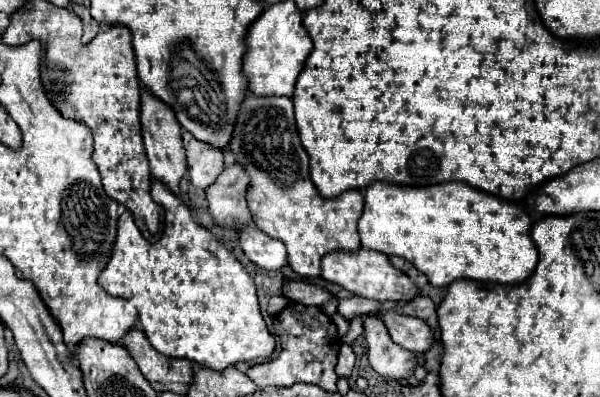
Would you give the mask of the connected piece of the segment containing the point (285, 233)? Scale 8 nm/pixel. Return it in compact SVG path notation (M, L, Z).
M247 94L239 106L239 114L235 120L235 128L233 128L233 136L231 136L231 144L227 146L227 152L235 158L237 164L243 166L243 170L251 178L251 184L247 190L247 202L257 228L267 236L281 240L287 246L289 266L297 274L315 278L319 276L319 268L321 268L319 262L323 254L331 250L351 252L361 246L359 234L357 234L357 220L363 210L363 196L359 190L345 190L335 198L323 198L319 190L313 186L309 178L309 156L299 142L299 132L293 116L293 102L289 96L249 96Z

